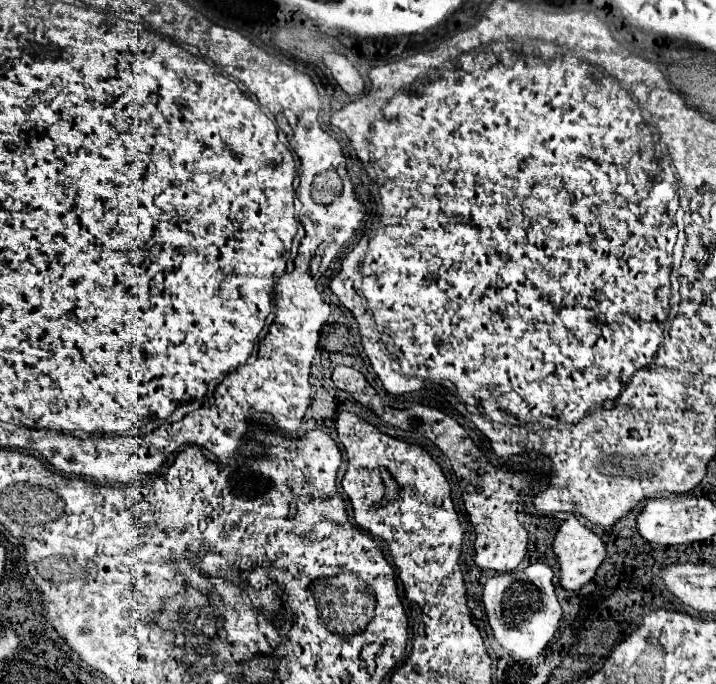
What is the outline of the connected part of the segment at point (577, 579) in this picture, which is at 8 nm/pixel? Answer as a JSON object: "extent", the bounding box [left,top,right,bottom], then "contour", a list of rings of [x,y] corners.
{"extent":[552,516,606,590],"contour":[[[570,516],[568,520],[564,520],[560,524],[558,534],[554,538],[554,544],[552,544],[552,550],[554,550],[558,564],[560,564],[560,570],[562,570],[560,584],[566,590],[580,590],[584,584],[588,584],[596,576],[596,570],[600,568],[600,564],[606,558],[604,540],[598,534],[594,534],[588,526],[584,526],[576,516]]]}

